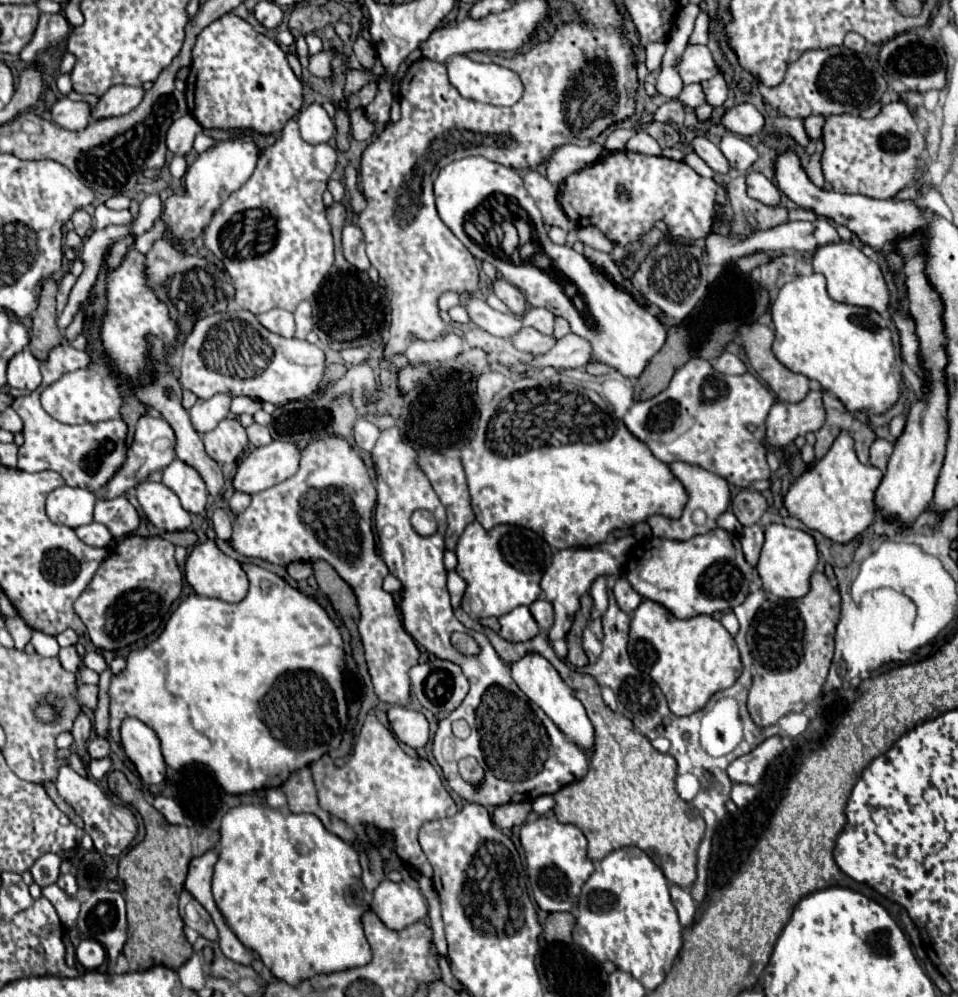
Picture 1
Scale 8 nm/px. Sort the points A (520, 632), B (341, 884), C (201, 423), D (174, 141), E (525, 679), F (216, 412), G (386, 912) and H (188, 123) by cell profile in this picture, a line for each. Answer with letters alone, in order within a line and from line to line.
A
B
C F
D H
E
G

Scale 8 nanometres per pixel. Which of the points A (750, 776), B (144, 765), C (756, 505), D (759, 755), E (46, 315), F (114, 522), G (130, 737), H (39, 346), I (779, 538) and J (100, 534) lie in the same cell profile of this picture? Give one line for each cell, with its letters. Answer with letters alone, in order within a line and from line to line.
A D
B G
C
E H
F
I
J

